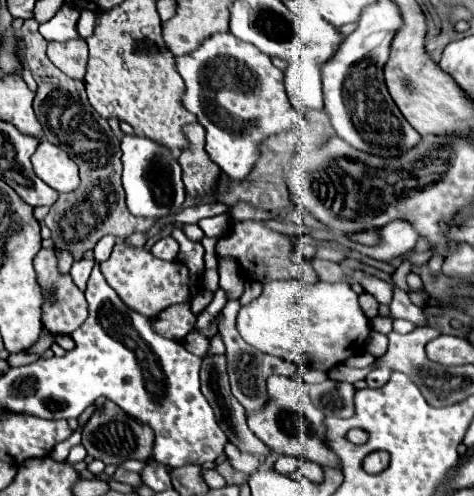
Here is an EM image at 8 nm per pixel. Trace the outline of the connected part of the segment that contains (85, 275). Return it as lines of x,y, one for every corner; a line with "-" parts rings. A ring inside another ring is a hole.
77,260
77,262
73,262
71,278
77,284
77,288
81,288
83,292
85,291
87,280
89,280
89,274
91,274
93,266
95,266
93,260

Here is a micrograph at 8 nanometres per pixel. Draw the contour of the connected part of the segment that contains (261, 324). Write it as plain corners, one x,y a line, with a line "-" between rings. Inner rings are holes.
273,280
263,286
259,298
241,308
237,330
247,344
269,356
293,364
319,360
323,368
331,368
363,350
369,322
357,302
357,294
347,282
301,284
297,280

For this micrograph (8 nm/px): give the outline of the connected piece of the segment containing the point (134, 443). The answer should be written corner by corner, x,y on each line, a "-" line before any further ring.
109,400
95,410
95,414
85,424
81,436
83,436
81,444
87,450
87,454
93,456
95,460
101,460
103,464
121,464
125,460
145,462
151,456
153,430
145,422
125,414
115,402
109,402

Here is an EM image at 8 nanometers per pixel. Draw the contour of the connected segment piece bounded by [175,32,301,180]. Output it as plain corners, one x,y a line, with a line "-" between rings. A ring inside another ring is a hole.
231,32
209,36
199,48
195,48
195,52
177,56
175,66
185,82
183,106
187,108
187,112
193,112
197,116
197,122
205,128
205,152
231,180
247,178
259,158
259,142
263,138
301,124
299,112
287,98
283,72
271,64
271,58
267,54
263,54
253,44
239,40

